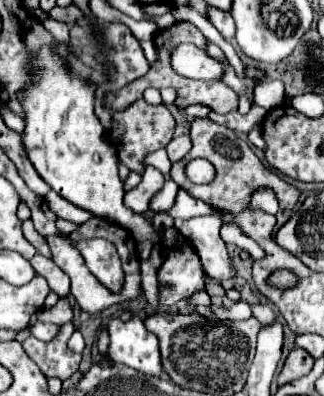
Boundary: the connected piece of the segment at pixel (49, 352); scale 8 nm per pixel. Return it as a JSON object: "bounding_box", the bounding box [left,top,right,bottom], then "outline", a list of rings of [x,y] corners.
{"bounding_box":[22,324,82,380],"outline":[[[64,324],[64,326],[60,326],[58,338],[48,344],[40,342],[32,336],[28,340],[24,340],[22,346],[24,346],[26,354],[38,364],[38,368],[44,372],[44,376],[58,376],[60,380],[66,380],[78,370],[82,356],[72,352],[66,346],[72,332],[74,332],[74,326]]]}

